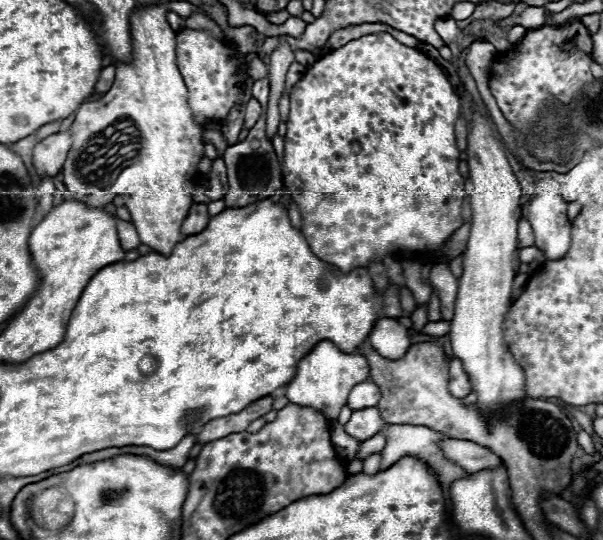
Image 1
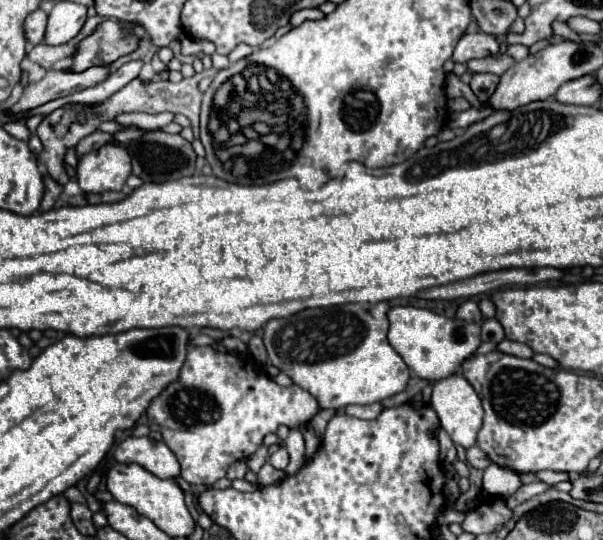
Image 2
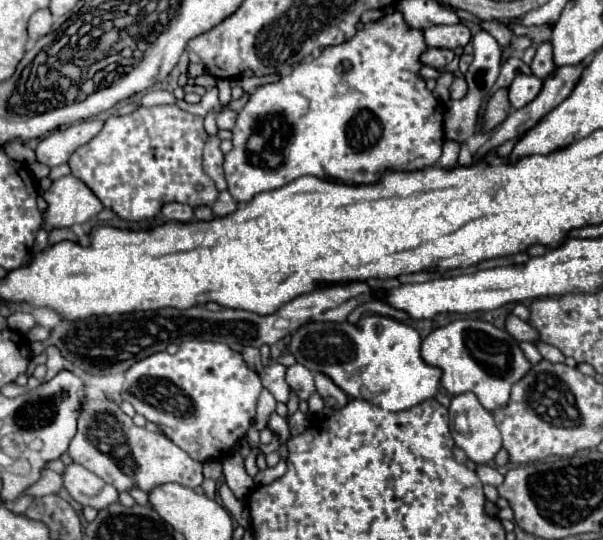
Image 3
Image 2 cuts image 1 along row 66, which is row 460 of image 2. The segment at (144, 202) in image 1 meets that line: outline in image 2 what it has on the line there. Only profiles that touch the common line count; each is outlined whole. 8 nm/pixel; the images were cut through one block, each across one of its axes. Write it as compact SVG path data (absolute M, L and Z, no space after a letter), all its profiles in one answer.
M128 436L114 448L114 458L120 464L140 464L158 478L180 476L180 464L174 452L164 442L154 442L152 438Z

